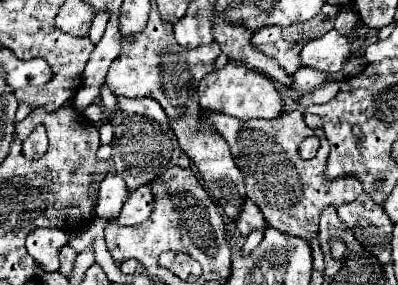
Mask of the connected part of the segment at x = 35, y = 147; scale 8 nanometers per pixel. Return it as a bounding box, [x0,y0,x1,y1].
[23,124,47,160]

